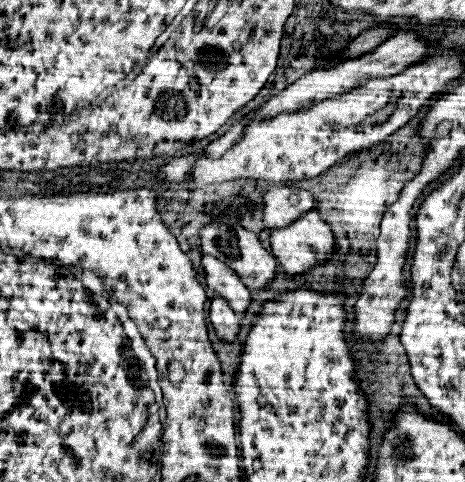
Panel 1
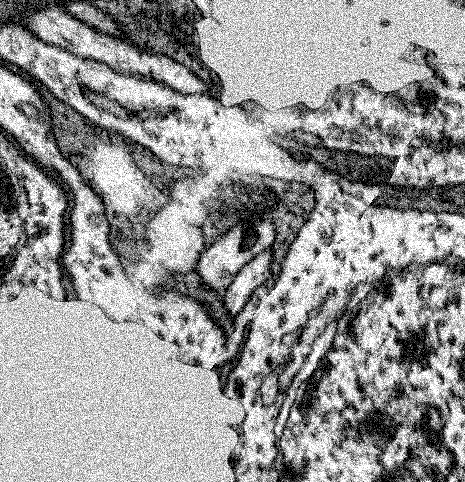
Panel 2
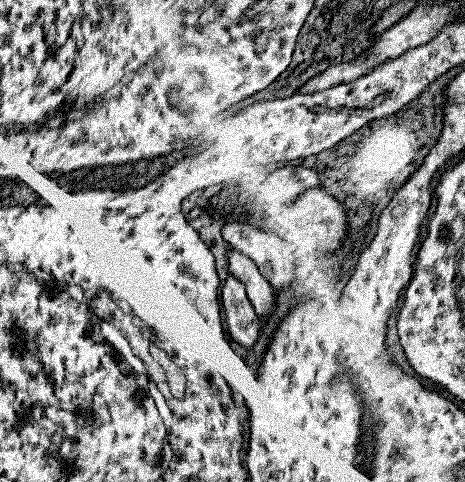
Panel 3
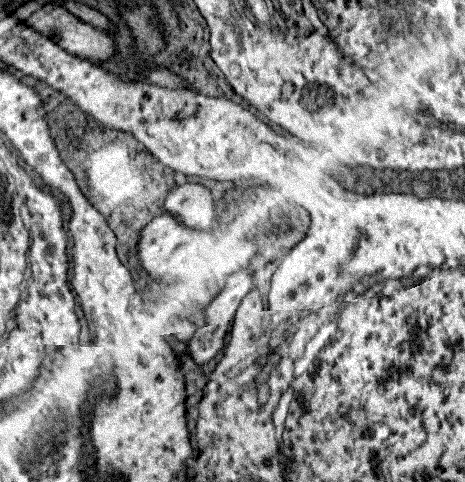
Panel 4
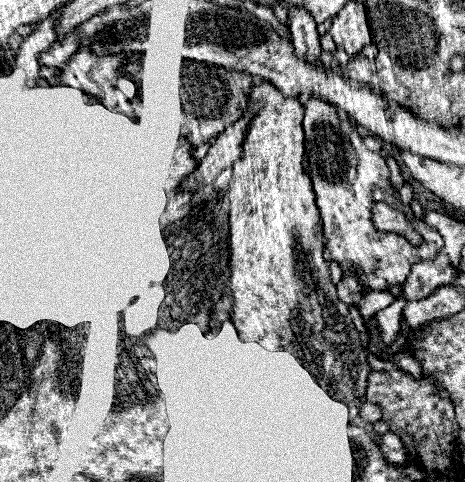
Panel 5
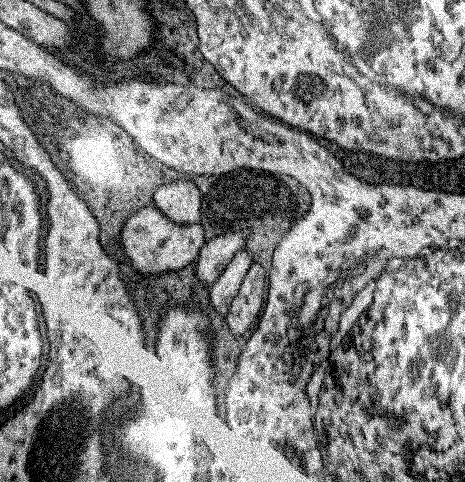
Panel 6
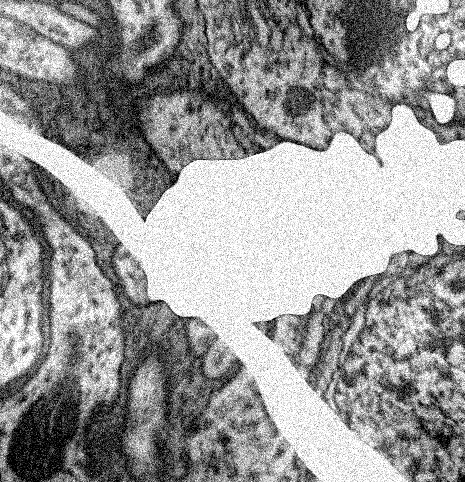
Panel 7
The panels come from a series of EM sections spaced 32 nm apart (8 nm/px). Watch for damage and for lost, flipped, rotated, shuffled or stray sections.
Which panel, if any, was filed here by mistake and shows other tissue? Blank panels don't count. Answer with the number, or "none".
5

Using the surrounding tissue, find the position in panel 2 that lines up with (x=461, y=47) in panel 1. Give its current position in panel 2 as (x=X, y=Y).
(x=3, y=26)

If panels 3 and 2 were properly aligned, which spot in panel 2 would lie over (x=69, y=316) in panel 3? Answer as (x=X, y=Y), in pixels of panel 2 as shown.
(x=368, y=318)

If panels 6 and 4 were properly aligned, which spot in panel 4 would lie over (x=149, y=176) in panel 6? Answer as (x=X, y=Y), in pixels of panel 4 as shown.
(x=160, y=184)

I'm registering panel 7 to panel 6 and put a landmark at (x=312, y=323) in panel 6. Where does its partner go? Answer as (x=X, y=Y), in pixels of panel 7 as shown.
(x=319, y=345)

